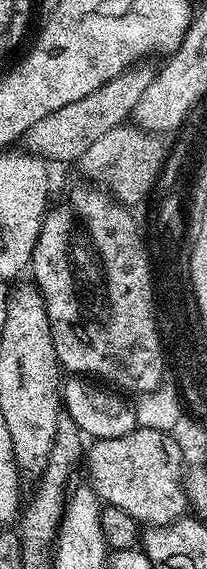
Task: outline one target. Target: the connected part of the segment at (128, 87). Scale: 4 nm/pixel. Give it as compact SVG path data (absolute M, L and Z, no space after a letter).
M139 61L133 64L128 70L105 82L99 89L95 89L95 92L49 113L40 121L35 121L31 129L24 133L24 148L30 154L37 155L49 163L76 162L91 144L112 127L122 123L133 107L139 103L139 98L143 97L144 90L156 75L156 70L148 63L150 62Z

